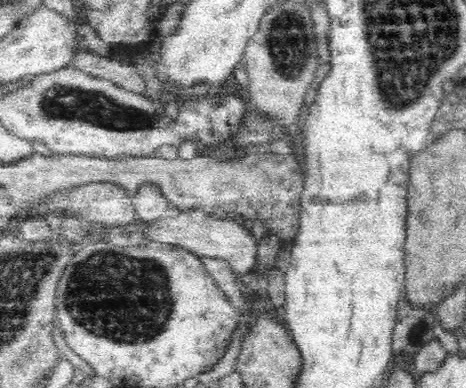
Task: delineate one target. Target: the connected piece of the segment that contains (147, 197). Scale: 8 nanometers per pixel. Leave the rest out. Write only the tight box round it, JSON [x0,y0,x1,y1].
[132,184,169,225]

